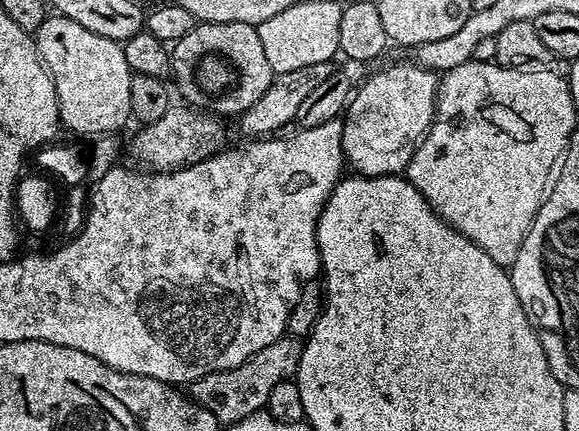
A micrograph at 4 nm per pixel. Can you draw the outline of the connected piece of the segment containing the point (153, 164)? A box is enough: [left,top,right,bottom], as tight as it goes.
[131,105,228,172]

